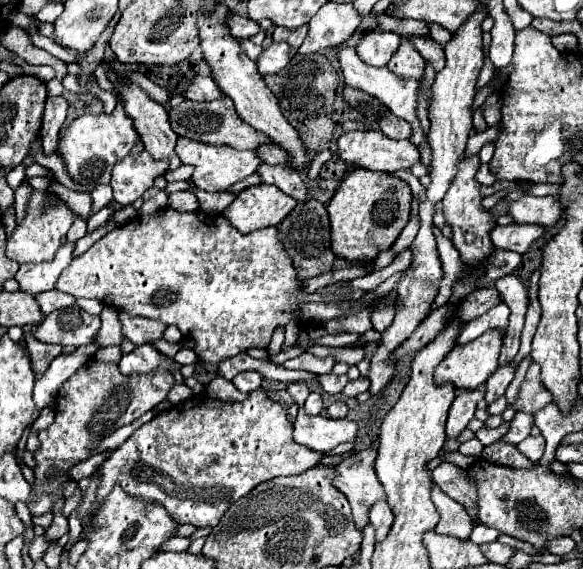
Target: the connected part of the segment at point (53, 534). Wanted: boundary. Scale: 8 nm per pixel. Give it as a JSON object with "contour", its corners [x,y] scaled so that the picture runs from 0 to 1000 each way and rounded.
{"contour":[[[103,875],[103,879],[93,886],[93,893],[89,893],[93,914],[89,914],[89,921],[79,928],[79,938],[75,938],[82,953],[93,953],[93,949],[99,949],[103,942],[110,942],[110,938],[117,935],[117,910],[106,903],[106,889],[110,889],[110,875]]]}

